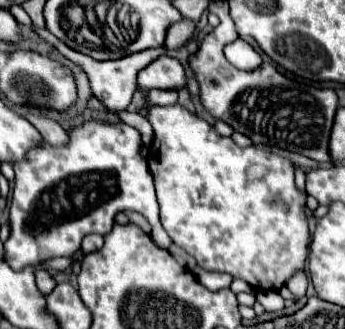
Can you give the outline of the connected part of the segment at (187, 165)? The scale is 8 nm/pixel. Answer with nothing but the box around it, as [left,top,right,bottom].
[146,105,308,291]

